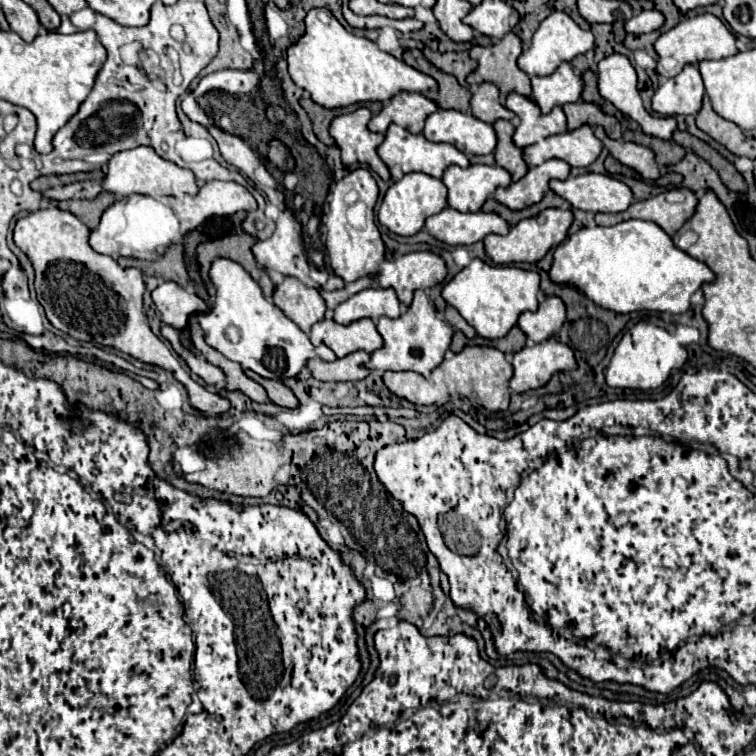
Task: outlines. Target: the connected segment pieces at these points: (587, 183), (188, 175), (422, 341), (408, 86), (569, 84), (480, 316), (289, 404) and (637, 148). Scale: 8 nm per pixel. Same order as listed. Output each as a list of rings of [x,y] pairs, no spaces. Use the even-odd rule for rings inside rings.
[[[586,172],[586,174],[580,174],[576,178],[552,180],[550,188],[558,196],[568,200],[574,208],[580,208],[584,212],[624,212],[632,202],[632,190],[624,182],[620,182],[620,180],[616,180],[616,178],[608,176],[608,174]]]
[[[138,146],[132,150],[116,152],[108,162],[108,174],[102,182],[102,188],[116,196],[146,194],[146,196],[178,196],[178,198],[182,198],[182,196],[198,194],[194,172],[180,168],[170,160],[164,160],[150,146]]]
[[[424,290],[414,292],[414,300],[408,310],[398,318],[382,316],[378,320],[378,332],[384,340],[384,346],[370,354],[368,368],[370,370],[414,370],[422,376],[430,376],[430,372],[442,362],[444,352],[450,346],[450,338],[454,334],[452,326],[442,318],[436,318],[436,312],[424,294]]]
[[[312,8],[306,18],[304,18],[306,30],[304,34],[288,46],[286,50],[286,60],[288,60],[288,72],[296,86],[304,88],[310,92],[312,100],[324,108],[340,108],[340,106],[350,106],[350,104],[370,102],[370,100],[390,100],[398,92],[426,92],[430,88],[436,88],[436,80],[430,76],[414,70],[412,66],[404,64],[402,60],[394,58],[388,52],[382,52],[372,40],[354,36],[348,32],[328,8]]]
[[[562,62],[550,76],[532,78],[532,98],[544,114],[548,114],[554,106],[578,102],[582,88],[584,82],[574,72],[570,62]]]
[[[474,258],[448,284],[444,284],[442,298],[460,312],[478,336],[494,340],[506,336],[522,312],[534,312],[538,308],[538,290],[540,276],[536,272],[516,266],[490,266],[480,258]]]
[[[244,370],[244,372],[246,372],[246,376],[248,376],[248,378],[256,380],[260,386],[264,386],[264,388],[266,388],[268,398],[270,398],[274,404],[284,406],[284,408],[296,408],[296,406],[298,406],[298,398],[294,396],[294,392],[292,392],[288,386],[284,386],[280,380],[262,378],[262,376],[258,376],[258,374],[256,374],[256,372],[252,372],[252,370]]]
[[[596,126],[594,128],[594,134],[602,140],[602,144],[610,150],[610,154],[622,162],[624,166],[630,166],[634,168],[644,180],[656,180],[660,176],[660,170],[658,170],[658,164],[656,164],[656,158],[654,158],[654,152],[646,146],[640,146],[640,144],[634,144],[634,142],[624,142],[624,140],[612,140],[606,136],[604,128]]]

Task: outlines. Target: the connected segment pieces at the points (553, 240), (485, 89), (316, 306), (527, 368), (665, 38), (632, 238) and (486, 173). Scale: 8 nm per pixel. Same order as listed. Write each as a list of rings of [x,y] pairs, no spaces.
[[[546,208],[538,216],[526,218],[522,222],[518,222],[516,226],[512,226],[506,236],[498,236],[498,234],[486,236],[484,238],[486,254],[496,264],[514,264],[514,262],[528,262],[528,264],[532,264],[532,262],[538,262],[538,260],[542,260],[546,256],[546,252],[550,248],[556,248],[566,238],[572,220],[574,220],[574,216],[572,216],[570,210]]]
[[[488,82],[480,84],[478,90],[472,94],[472,100],[470,100],[472,114],[476,118],[480,118],[482,122],[488,122],[488,124],[494,124],[500,118],[516,122],[516,114],[500,104],[498,94],[500,92],[498,92],[498,88],[494,84],[488,84]]]
[[[286,276],[280,284],[276,284],[272,300],[306,334],[314,322],[324,318],[326,312],[326,304],[318,290],[304,286],[292,276]]]
[[[554,340],[524,346],[520,352],[514,352],[512,366],[514,374],[510,378],[510,388],[514,392],[526,392],[546,384],[554,372],[576,368],[576,360],[570,346]]]
[[[698,14],[682,20],[678,26],[664,32],[656,40],[654,48],[658,52],[658,70],[666,78],[676,76],[686,64],[700,64],[702,60],[720,60],[738,54],[738,48],[734,44],[734,34],[714,14]]]
[[[626,220],[616,226],[586,226],[572,234],[566,242],[562,242],[554,250],[554,264],[550,270],[550,278],[560,284],[572,284],[574,288],[580,288],[590,300],[596,300],[602,308],[614,310],[618,314],[630,314],[638,310],[656,310],[656,312],[672,312],[682,314],[690,308],[690,296],[704,284],[712,282],[714,274],[712,270],[682,252],[672,244],[672,238],[654,222],[646,220]]]
[[[470,164],[468,168],[450,166],[442,182],[448,188],[448,206],[460,212],[478,212],[496,188],[512,182],[512,176],[502,166]]]

